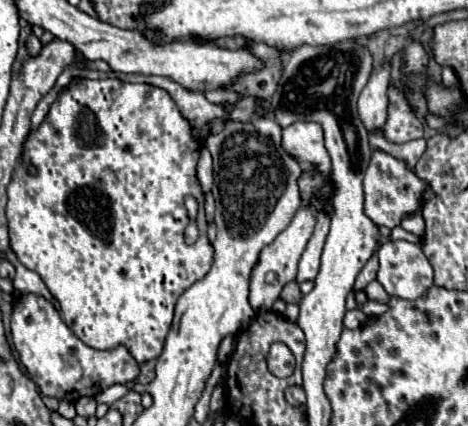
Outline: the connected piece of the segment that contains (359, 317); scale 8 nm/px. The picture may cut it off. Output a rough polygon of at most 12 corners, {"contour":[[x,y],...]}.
{"contour":[[361,308],[345,314],[343,326],[355,328],[367,322]]}

